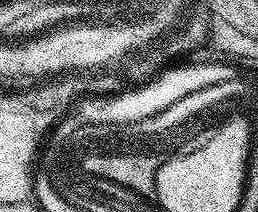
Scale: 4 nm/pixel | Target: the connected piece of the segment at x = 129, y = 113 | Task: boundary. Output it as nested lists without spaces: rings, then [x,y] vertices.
[[[193,65],[187,73],[175,73],[170,68],[160,70],[152,79],[146,80],[137,88],[127,89],[112,95],[100,97],[82,97],[76,102],[76,120],[86,125],[111,125],[135,123],[155,115],[159,111],[167,111],[171,103],[191,95],[197,89],[205,89],[215,81],[215,75],[205,65]]]

